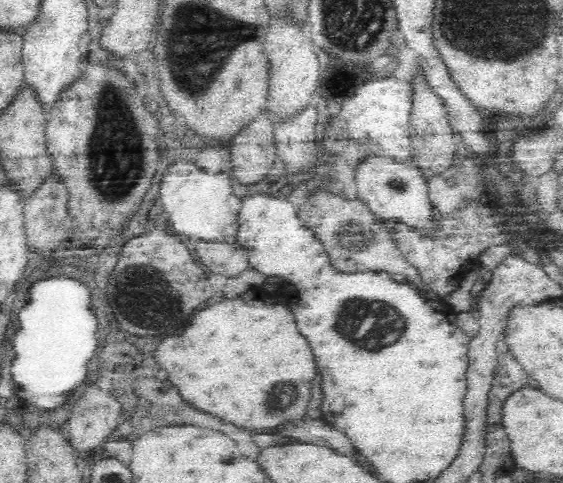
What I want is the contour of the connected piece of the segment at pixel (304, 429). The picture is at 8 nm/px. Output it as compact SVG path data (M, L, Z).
M304 419L304 421L296 421L296 423L290 423L290 425L282 425L278 429L276 434L280 435L292 435L296 439L300 439L302 443L312 443L312 445L322 445L322 447L332 447L336 453L340 455L346 455L346 457L352 457L352 459L358 459L360 457L360 451L354 449L352 441L332 429L330 425L326 425L326 421L318 421L318 419Z

